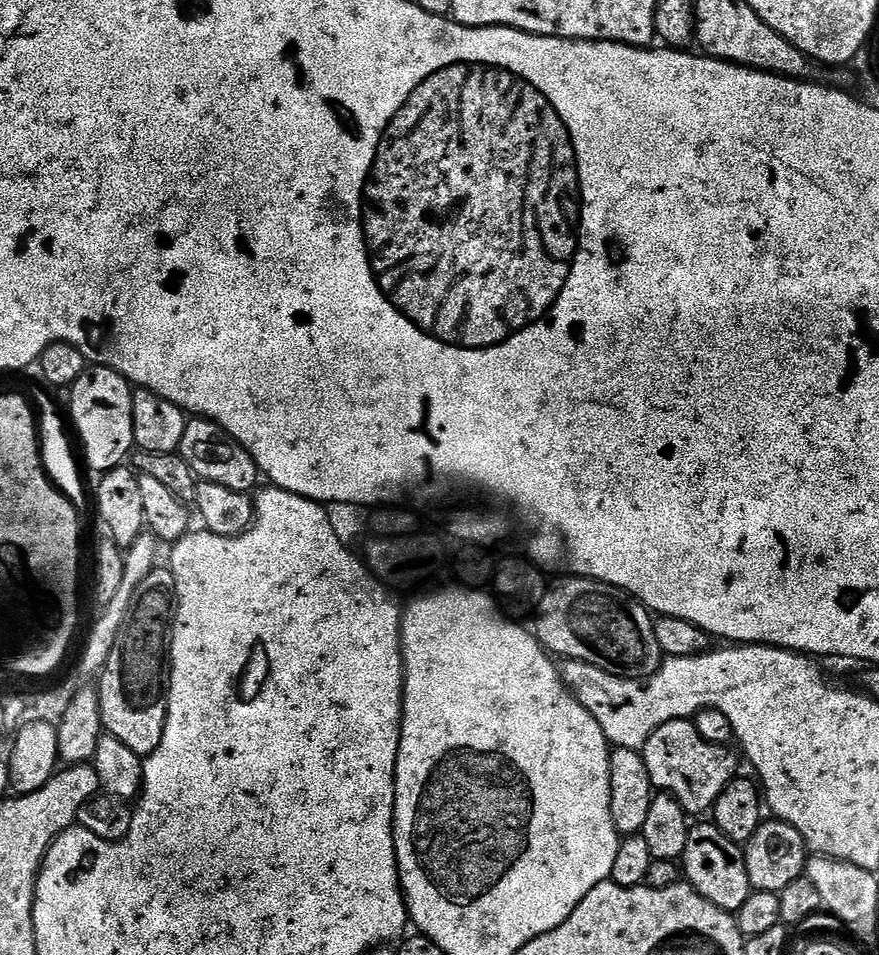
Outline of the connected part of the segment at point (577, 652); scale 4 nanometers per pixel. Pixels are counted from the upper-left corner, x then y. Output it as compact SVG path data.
M565 575L557 580L560 581L549 592L547 589L539 597L538 607L535 609L534 635L549 653L569 660L590 662L610 674L625 676L631 680L644 680L659 670L662 653L658 638L654 638L654 616L635 596L628 595L621 588L609 588L601 580L586 580L583 576Z

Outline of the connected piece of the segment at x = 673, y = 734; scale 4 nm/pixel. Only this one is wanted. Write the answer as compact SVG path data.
M691 719L674 720L658 726L644 743L642 755L646 770L652 779L653 789L673 796L684 807L685 813L711 813L716 799L726 790L731 780L737 779L736 756L732 748L723 744L711 744L699 736Z

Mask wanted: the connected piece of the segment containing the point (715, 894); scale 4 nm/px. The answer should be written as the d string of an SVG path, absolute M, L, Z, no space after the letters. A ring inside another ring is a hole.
M715 823L700 824L689 827L686 850L682 857L682 872L687 883L695 888L702 898L714 902L723 912L735 914L746 902L746 898L753 892L752 883L746 874L744 850L741 845L735 844L722 830L716 828Z

